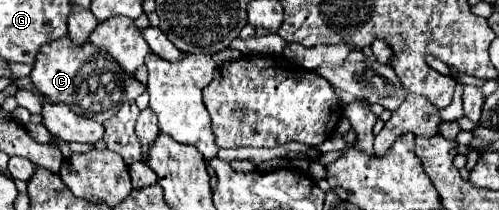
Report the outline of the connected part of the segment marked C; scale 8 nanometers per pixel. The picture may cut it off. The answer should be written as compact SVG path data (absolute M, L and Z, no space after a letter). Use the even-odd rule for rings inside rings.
M68 37L40 47L30 79L50 103L66 103L74 113L98 123L104 123L118 113L122 103L136 99L146 91L146 87L128 77L104 49L92 43L76 47Z

